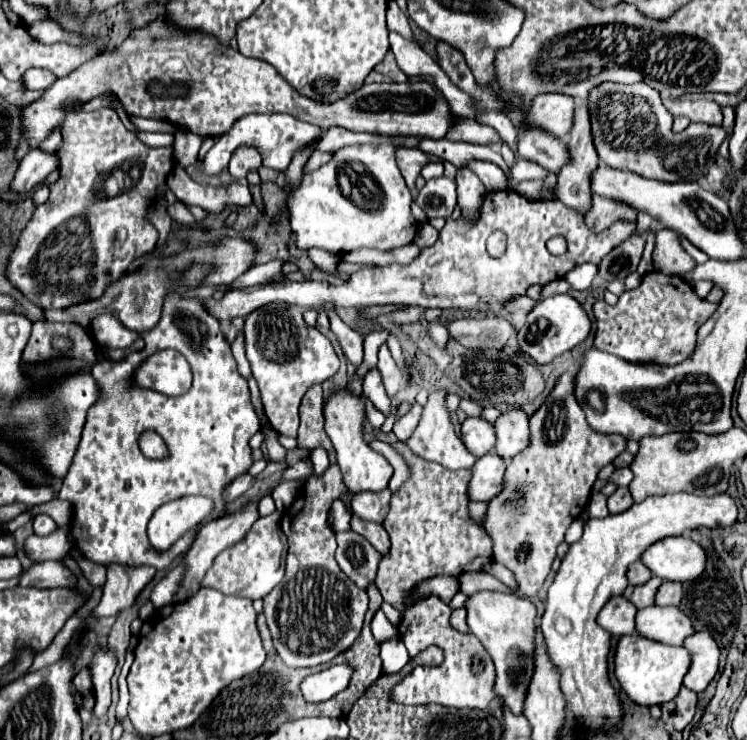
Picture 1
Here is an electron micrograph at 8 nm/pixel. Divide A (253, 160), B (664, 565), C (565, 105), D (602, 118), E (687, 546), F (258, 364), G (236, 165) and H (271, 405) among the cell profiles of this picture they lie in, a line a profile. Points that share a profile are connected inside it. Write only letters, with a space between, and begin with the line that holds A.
A G
B E
C
D
F H

